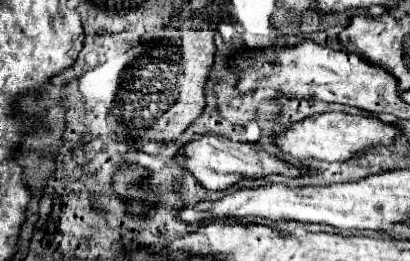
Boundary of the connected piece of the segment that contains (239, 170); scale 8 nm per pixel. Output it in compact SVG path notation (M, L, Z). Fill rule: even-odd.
M204 134L198 140L192 140L190 144L186 144L182 148L180 164L208 190L226 190L226 188L238 184L240 180L256 180L256 178L264 178L268 174L282 174L288 178L306 174L302 166L290 164L274 154L268 154L268 152L256 148L254 144L240 144L240 142L232 142L224 136L212 136L212 134Z

